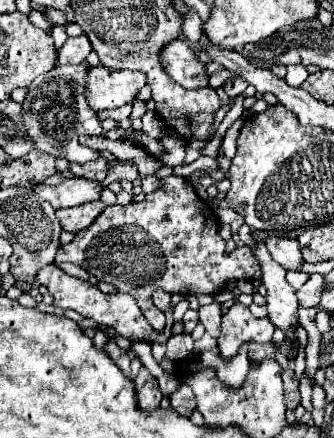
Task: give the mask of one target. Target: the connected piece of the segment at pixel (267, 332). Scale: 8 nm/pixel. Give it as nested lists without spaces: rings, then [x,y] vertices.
[[[242,303],[232,305],[221,320],[221,331],[217,338],[222,357],[234,357],[242,343],[246,341],[270,341],[274,333],[272,321],[268,317],[258,319]]]

